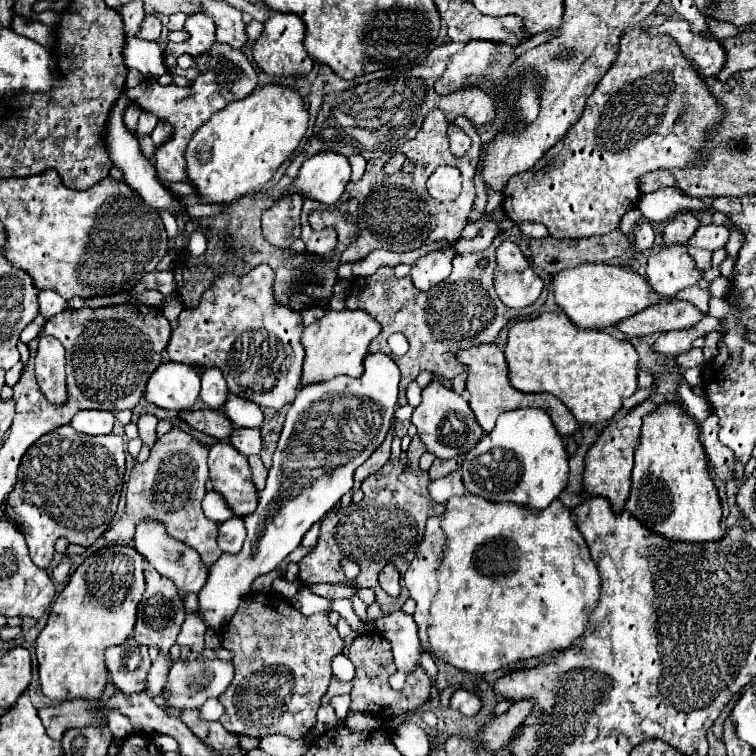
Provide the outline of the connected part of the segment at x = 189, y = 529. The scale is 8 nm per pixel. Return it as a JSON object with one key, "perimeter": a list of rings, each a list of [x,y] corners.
{"perimeter":[[[172,427],[162,439],[152,447],[150,457],[144,463],[136,463],[128,487],[126,487],[126,509],[120,521],[104,533],[106,545],[130,545],[134,539],[134,529],[140,521],[158,521],[166,527],[166,533],[188,547],[196,549],[206,565],[212,565],[220,559],[222,551],[216,545],[218,525],[208,521],[202,513],[202,497],[206,493],[208,481],[208,447],[192,439],[178,427]]]}

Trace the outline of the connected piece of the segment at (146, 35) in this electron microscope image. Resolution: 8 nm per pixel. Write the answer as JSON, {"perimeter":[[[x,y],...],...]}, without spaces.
{"perimeter":[[[148,13],[140,25],[140,31],[136,33],[138,39],[146,39],[146,41],[158,41],[160,39],[160,33],[162,33],[162,23],[156,15]]]}

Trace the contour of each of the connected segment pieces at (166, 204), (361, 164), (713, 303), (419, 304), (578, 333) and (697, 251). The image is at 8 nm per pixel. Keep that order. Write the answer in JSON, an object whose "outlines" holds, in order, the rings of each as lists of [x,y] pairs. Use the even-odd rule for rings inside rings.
{"outlines":[[[[122,93],[122,97],[120,97],[118,103],[114,105],[114,109],[112,109],[112,113],[110,113],[110,119],[108,119],[108,125],[106,125],[106,149],[108,149],[108,153],[110,153],[112,163],[116,163],[118,169],[122,169],[124,181],[126,181],[128,185],[132,185],[132,189],[136,189],[136,193],[140,193],[140,197],[142,197],[148,205],[152,205],[152,207],[156,207],[156,209],[168,209],[172,215],[178,215],[178,213],[186,215],[186,213],[182,211],[180,203],[176,201],[176,197],[172,197],[172,195],[168,193],[168,189],[158,181],[156,171],[154,171],[154,165],[140,153],[140,149],[138,149],[138,139],[126,129],[124,119],[122,119],[122,113],[124,113],[126,105],[128,105],[128,97]]],[[[352,155],[352,157],[348,157],[348,161],[350,161],[350,167],[352,167],[352,181],[358,181],[364,175],[366,161],[360,155]]],[[[712,296],[709,303],[708,314],[716,319],[722,319],[726,317],[730,311],[738,311],[734,305],[730,305],[726,299],[718,299],[718,297]]],[[[500,233],[494,237],[492,245],[486,251],[480,253],[462,253],[454,257],[454,269],[446,281],[436,285],[436,289],[430,289],[428,293],[420,293],[410,277],[396,277],[392,267],[380,267],[374,275],[352,279],[346,295],[346,309],[364,309],[368,311],[380,325],[382,333],[372,341],[368,353],[388,353],[386,339],[392,333],[404,333],[410,349],[404,357],[392,357],[398,365],[402,379],[400,379],[400,393],[398,393],[398,405],[406,405],[406,385],[418,377],[422,371],[430,371],[436,377],[452,379],[454,375],[464,371],[464,365],[460,365],[454,357],[458,349],[480,345],[480,343],[492,343],[498,335],[498,331],[512,319],[530,315],[540,309],[540,305],[546,301],[546,287],[550,285],[550,275],[542,273],[540,279],[544,281],[544,293],[542,297],[526,307],[526,309],[510,309],[504,307],[504,303],[498,299],[498,293],[494,289],[494,269],[496,269],[496,249],[498,245],[508,237],[508,241],[514,241],[518,247],[528,247],[528,241],[516,235]],[[486,257],[490,263],[488,267],[480,269],[478,259]]],[[[542,313],[536,319],[518,321],[508,331],[508,343],[504,349],[508,363],[510,385],[524,393],[550,393],[558,397],[578,423],[604,423],[620,411],[622,401],[630,397],[638,387],[638,353],[630,341],[616,339],[604,331],[580,329],[564,313]]],[[[687,245],[687,250],[690,255],[692,255],[692,259],[696,261],[696,267],[700,269],[700,271],[706,271],[708,267],[710,267],[710,259],[712,259],[712,253],[708,251],[708,249],[695,248]]]]}

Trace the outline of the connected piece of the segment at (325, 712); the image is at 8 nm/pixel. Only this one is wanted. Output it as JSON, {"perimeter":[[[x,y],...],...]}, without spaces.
{"perimeter":[[[330,703],[320,705],[320,709],[318,709],[318,721],[320,721],[320,723],[330,723],[330,725],[344,723],[344,721],[338,721],[337,716],[334,715],[334,709]]]}

